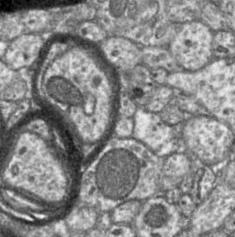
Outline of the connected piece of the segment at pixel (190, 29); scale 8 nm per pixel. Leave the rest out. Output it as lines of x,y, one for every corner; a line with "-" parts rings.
201,20
178,25
168,49
179,65
188,71
197,71
213,58
214,31

